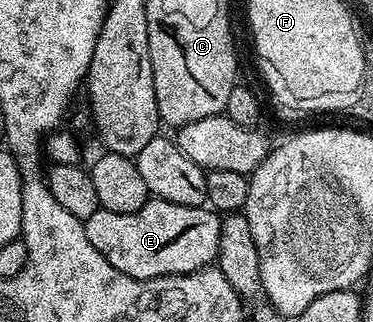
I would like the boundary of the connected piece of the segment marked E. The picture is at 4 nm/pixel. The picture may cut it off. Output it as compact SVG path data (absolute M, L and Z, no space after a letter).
M150 198L143 208L132 214L116 214L112 210L99 208L98 212L92 214L92 218L88 218L84 223L88 242L92 242L92 246L96 246L96 250L100 250L100 254L104 254L104 258L108 258L108 262L116 266L116 270L120 270L120 274L128 274L137 280L161 276L183 276L201 268L211 267L218 258L222 216L209 206L201 208L176 206L176 202Z

